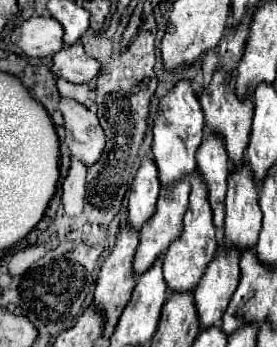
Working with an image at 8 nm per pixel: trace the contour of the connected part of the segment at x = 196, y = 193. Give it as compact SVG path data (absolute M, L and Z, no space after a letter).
M197 172L191 174L191 196L189 198L191 200L189 200L189 210L183 220L183 234L179 236L179 240L171 244L169 252L163 258L163 274L165 274L165 282L171 292L193 292L199 280L203 278L205 268L213 260L217 246L219 246L215 228L211 222L211 208L209 208L209 202L205 200L205 188L201 188L201 180L197 180Z

